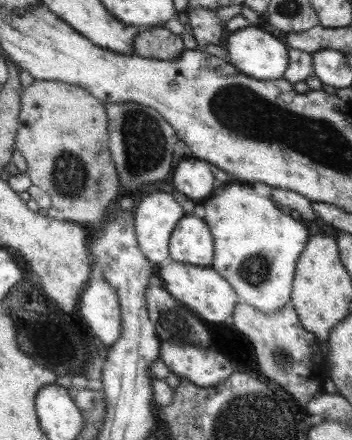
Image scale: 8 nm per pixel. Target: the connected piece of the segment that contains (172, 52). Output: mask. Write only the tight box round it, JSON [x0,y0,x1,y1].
[132,27,183,59]

